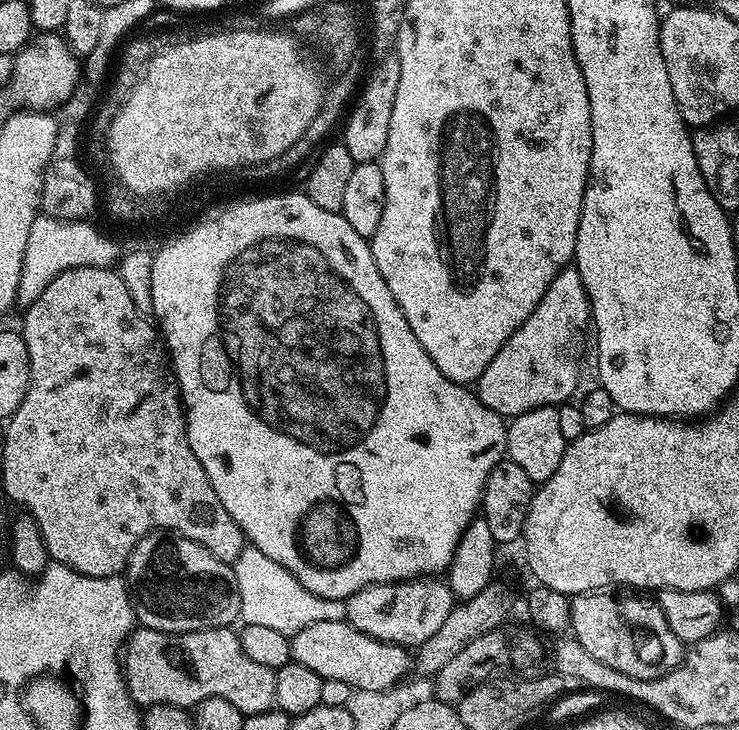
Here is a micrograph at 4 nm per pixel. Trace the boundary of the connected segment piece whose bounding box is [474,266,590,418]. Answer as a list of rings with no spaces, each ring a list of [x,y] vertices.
[[[566,266],[556,275],[554,282],[550,282],[530,318],[526,318],[526,322],[522,322],[522,326],[510,334],[502,350],[494,354],[490,366],[482,370],[474,385],[476,396],[493,414],[505,418],[521,416],[532,408],[550,408],[571,401],[577,395],[576,387],[580,384],[580,343],[587,328],[589,331],[590,309],[584,283],[575,266]]]

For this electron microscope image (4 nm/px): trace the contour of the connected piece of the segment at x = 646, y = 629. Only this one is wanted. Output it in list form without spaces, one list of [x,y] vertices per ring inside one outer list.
[[[601,590],[571,597],[570,632],[582,650],[586,650],[590,658],[598,658],[598,662],[639,680],[653,680],[678,667],[686,646],[676,637],[674,630],[670,630],[659,603],[652,602],[649,608],[644,604],[619,604],[608,595],[612,594]]]

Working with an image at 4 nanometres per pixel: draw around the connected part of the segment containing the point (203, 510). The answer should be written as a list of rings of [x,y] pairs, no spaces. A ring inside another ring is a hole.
[[[94,266],[66,270],[58,274],[58,278],[42,290],[42,294],[38,294],[33,304],[27,305],[25,312],[28,313],[24,316],[22,335],[30,354],[30,386],[26,390],[26,398],[22,398],[22,406],[18,406],[18,410],[6,421],[5,428],[8,429],[4,432],[2,491],[13,505],[21,504],[24,507],[21,509],[27,510],[36,521],[49,557],[57,564],[78,570],[84,576],[120,576],[127,569],[128,559],[132,557],[138,542],[147,532],[167,530],[198,542],[210,550],[218,562],[235,565],[246,546],[244,531],[238,522],[234,522],[234,518],[230,518],[230,514],[226,514],[226,506],[218,502],[218,494],[214,494],[214,486],[210,486],[210,478],[206,478],[202,462],[198,462],[198,458],[194,458],[194,450],[190,450],[186,409],[180,398],[180,386],[176,383],[176,373],[172,371],[166,345],[157,325],[140,312],[138,306],[134,306],[134,298],[130,298],[130,290],[126,290],[126,282],[122,282],[119,271]]]

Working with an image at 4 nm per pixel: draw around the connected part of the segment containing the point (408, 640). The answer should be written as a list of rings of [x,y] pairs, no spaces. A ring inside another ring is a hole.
[[[419,576],[416,580],[399,580],[393,584],[368,584],[362,590],[350,594],[344,601],[344,619],[370,638],[378,638],[382,642],[390,642],[409,650],[415,650],[441,629],[442,622],[446,621],[453,607],[452,591],[443,579]]]

